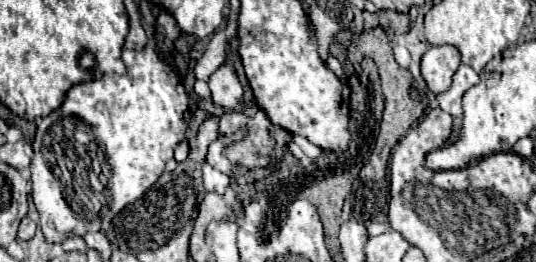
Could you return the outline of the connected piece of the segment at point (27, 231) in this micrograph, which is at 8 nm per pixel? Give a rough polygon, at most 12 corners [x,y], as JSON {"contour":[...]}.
{"contour":[[24,217],[18,229],[18,239],[28,241],[36,233],[36,223]]}

